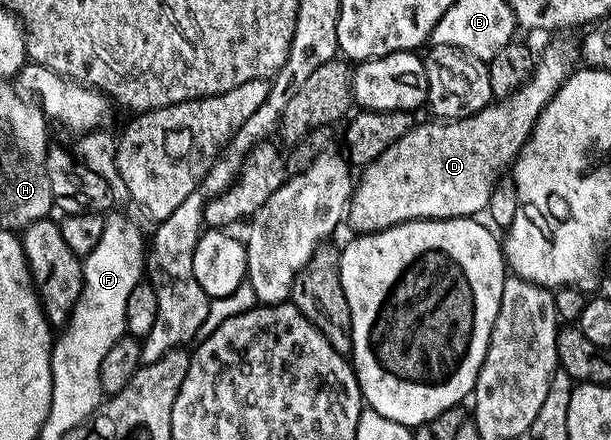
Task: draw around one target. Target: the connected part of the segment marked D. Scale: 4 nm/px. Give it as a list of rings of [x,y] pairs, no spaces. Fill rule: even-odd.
[[[552,39],[545,45],[541,55],[539,52],[532,76],[508,98],[484,107],[477,115],[465,119],[431,121],[421,127],[420,124],[413,126],[406,137],[398,137],[398,141],[394,141],[386,153],[367,164],[361,170],[364,171],[361,175],[359,172],[358,182],[348,201],[347,226],[352,226],[356,233],[371,233],[385,231],[399,223],[409,223],[412,219],[467,219],[479,216],[488,206],[494,185],[507,172],[504,170],[517,162],[521,149],[536,130],[538,117],[577,66],[576,59],[578,63],[577,44],[575,47],[568,39]]]

